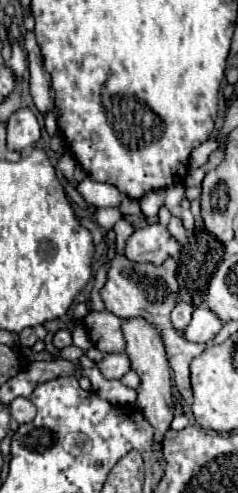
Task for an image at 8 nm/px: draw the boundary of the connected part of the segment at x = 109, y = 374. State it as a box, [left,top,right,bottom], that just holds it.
[98,352,130,380]

